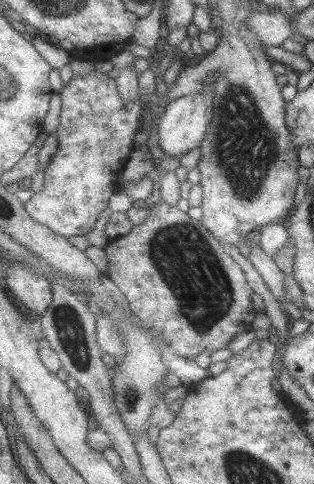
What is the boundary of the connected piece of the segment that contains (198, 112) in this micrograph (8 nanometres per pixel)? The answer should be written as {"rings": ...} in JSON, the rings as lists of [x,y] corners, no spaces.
{"rings":[[[214,81],[206,87],[203,93],[186,95],[173,100],[167,105],[167,111],[161,115],[158,127],[160,147],[167,157],[185,157],[193,149],[201,147],[212,126],[214,116]]]}

